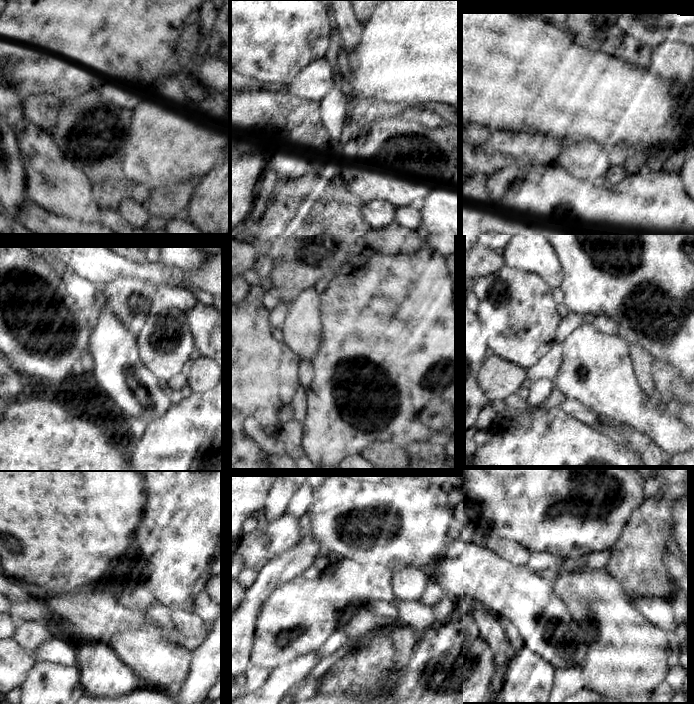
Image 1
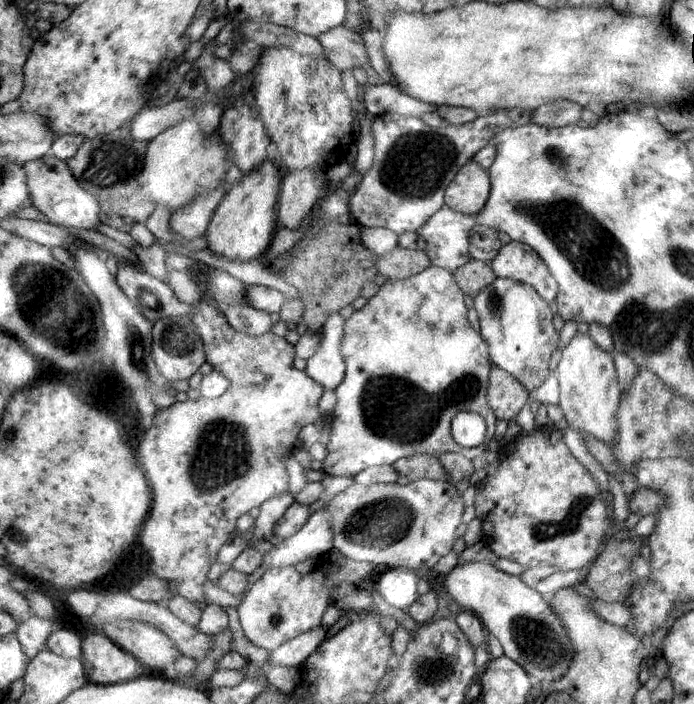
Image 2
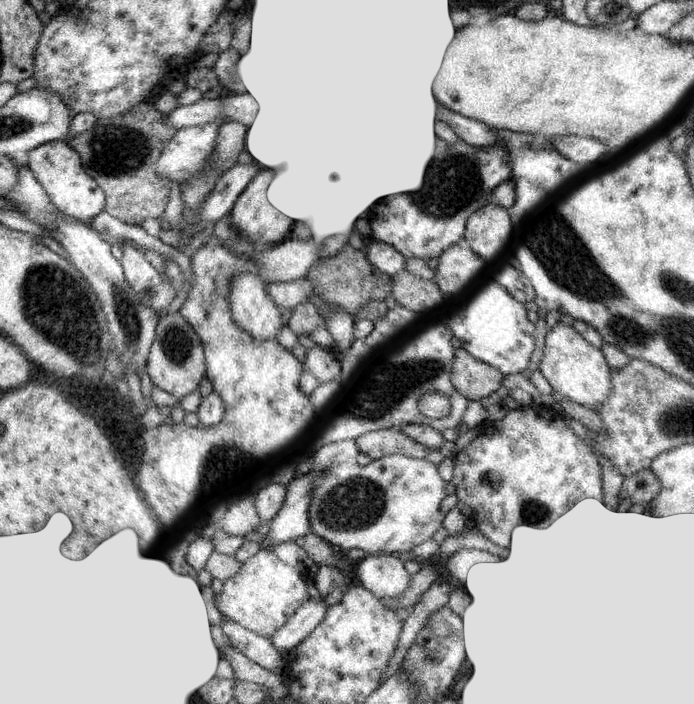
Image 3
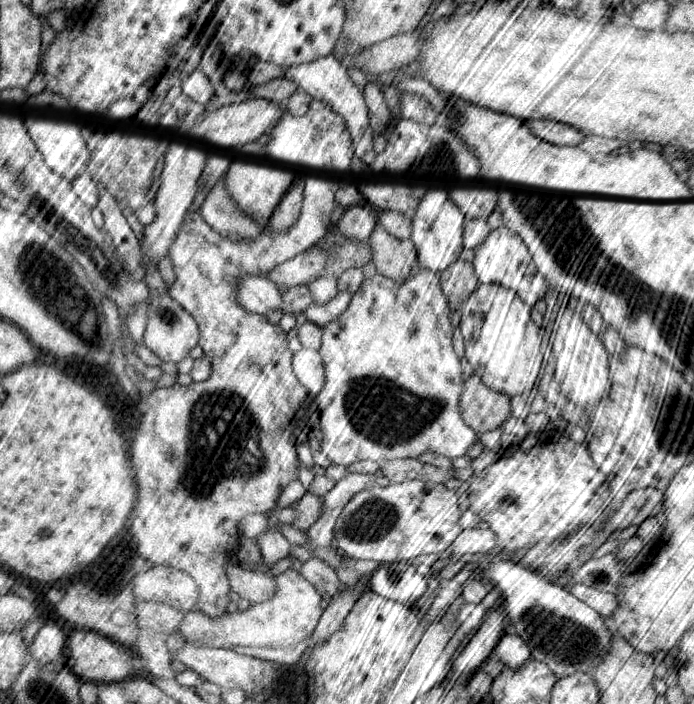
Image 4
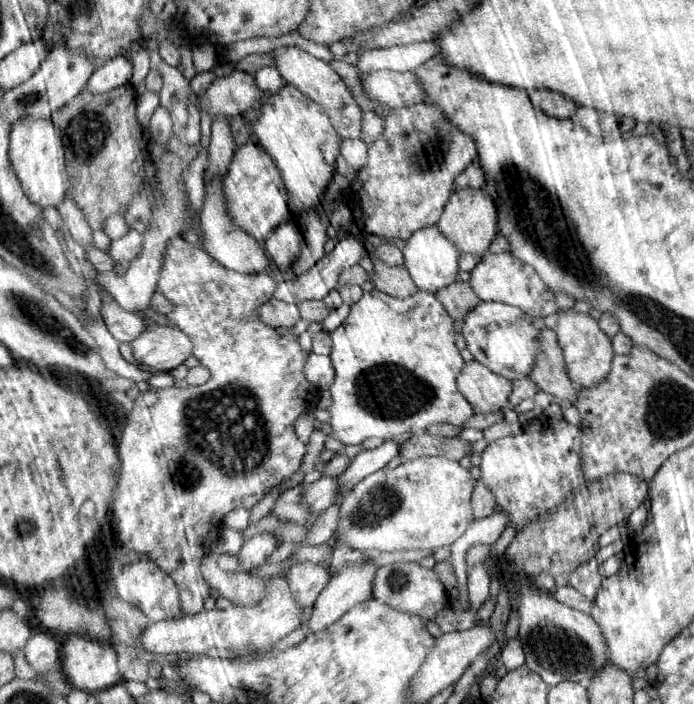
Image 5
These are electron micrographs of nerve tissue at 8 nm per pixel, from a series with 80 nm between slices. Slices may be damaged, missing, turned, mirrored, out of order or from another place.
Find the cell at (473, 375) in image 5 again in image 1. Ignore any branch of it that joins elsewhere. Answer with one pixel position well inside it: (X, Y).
(499, 380)

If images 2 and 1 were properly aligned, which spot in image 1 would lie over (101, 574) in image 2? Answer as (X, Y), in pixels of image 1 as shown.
(96, 580)

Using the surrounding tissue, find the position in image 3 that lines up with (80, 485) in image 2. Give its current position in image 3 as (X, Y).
(81, 502)

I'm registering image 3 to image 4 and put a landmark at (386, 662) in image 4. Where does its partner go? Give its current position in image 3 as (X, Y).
(376, 664)

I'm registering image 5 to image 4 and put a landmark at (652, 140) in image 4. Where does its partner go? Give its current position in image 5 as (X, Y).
(662, 116)

